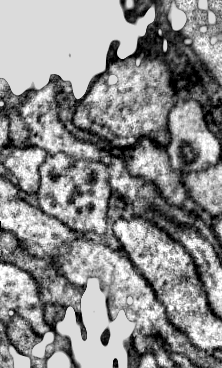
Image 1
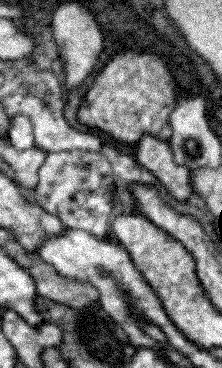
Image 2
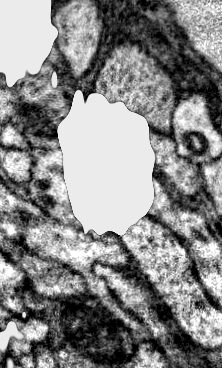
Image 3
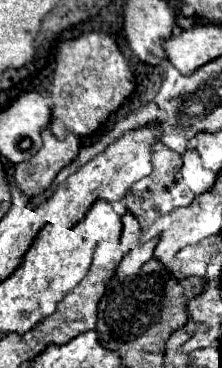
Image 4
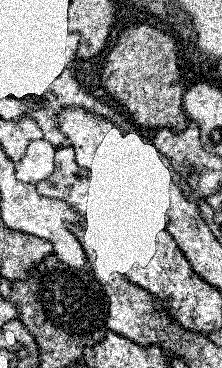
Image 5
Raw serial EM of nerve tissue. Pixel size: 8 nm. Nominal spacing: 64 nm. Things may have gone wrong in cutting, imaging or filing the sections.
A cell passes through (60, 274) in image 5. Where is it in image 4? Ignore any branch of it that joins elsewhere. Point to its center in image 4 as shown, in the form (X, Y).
(137, 313)

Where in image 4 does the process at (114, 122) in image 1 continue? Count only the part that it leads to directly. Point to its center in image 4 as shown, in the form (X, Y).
(91, 80)

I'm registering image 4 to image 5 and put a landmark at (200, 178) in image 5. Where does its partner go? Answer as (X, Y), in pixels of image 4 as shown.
(31, 180)

